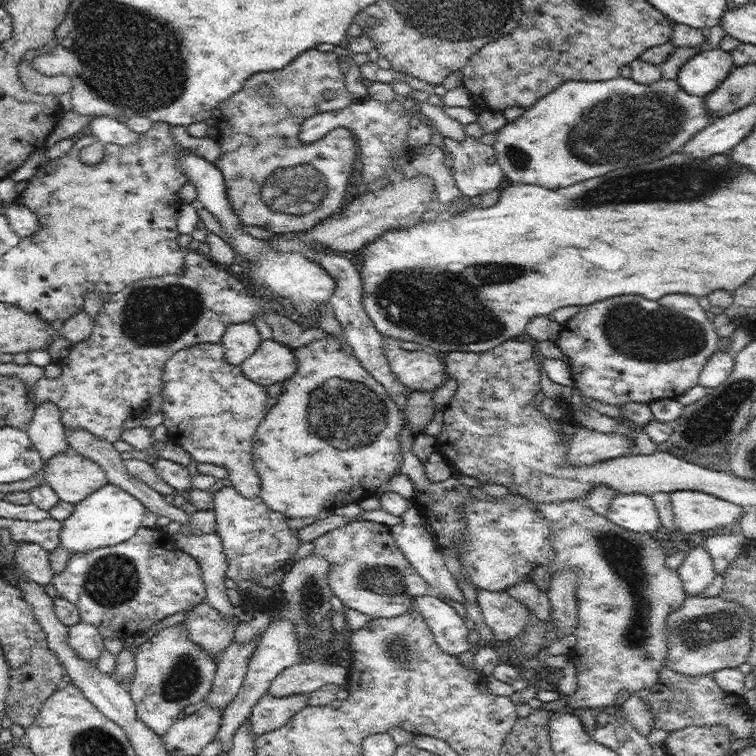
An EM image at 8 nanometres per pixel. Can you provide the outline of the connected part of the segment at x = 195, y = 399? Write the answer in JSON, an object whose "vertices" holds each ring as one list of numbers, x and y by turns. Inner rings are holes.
{"vertices":[[198,343,175,352,163,368,163,425,168,429,170,443,182,447,196,462,223,466,229,472,233,487,246,498,260,494,261,480,253,463,253,448,258,426,265,419,267,387,248,380,241,365,230,364,225,359,222,343]]}

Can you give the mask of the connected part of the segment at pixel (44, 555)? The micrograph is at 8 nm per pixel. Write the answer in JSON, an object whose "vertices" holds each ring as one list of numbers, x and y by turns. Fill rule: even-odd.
{"vertices":[[19,543,15,552,15,563,18,571,39,585,50,584,55,575,50,564,49,552,40,544]]}

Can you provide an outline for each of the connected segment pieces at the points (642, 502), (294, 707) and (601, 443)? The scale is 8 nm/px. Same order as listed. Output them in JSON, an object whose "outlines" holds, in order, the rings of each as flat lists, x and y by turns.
{"outlines":[[[617,493,609,506,607,517,619,527,634,532,654,532,661,526,651,495]],[[268,693,262,696,249,717,252,725,251,735,257,737,286,725,300,710,308,706,307,700,308,693,284,698]],[[576,426,574,438,568,442,567,461,571,465,598,464,600,461,605,461,616,457,622,457,625,455,630,456,631,452,634,451,632,447,633,442,630,437,618,433,601,433]]]}

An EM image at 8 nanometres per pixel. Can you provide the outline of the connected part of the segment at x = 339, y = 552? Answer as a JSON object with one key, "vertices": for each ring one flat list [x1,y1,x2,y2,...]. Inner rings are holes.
{"vertices":[[356,519,325,532,313,543,313,552,329,562,327,577,333,594,342,600,345,607,372,618,392,618,404,614,414,608,416,597,431,590,396,544,387,524]]}

